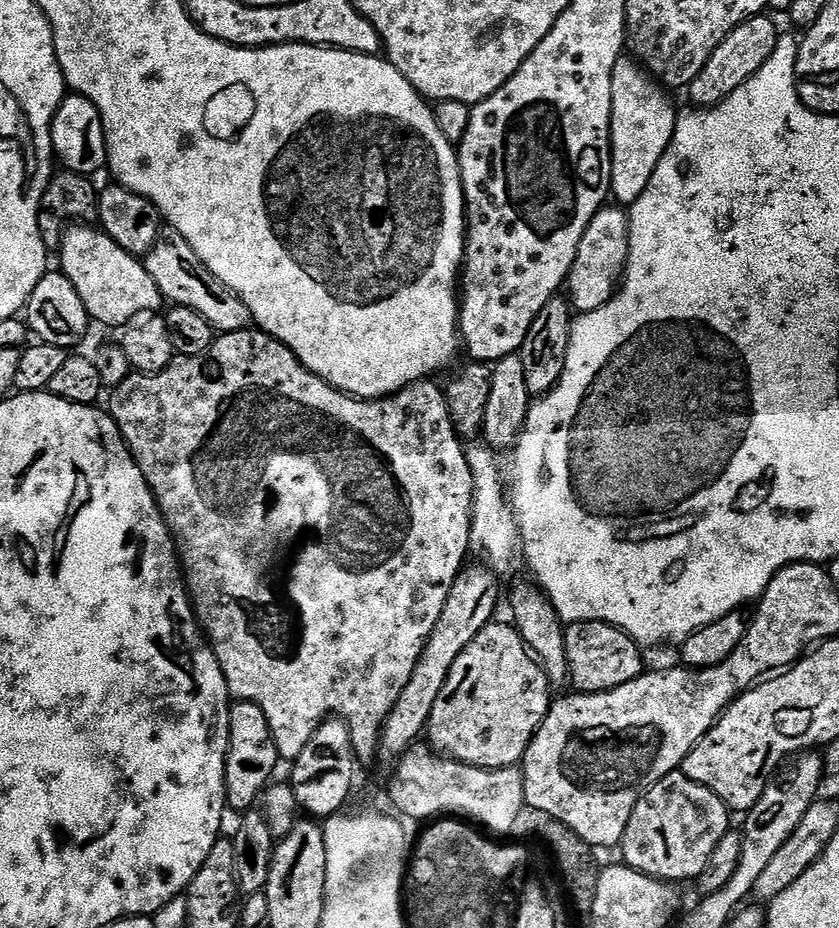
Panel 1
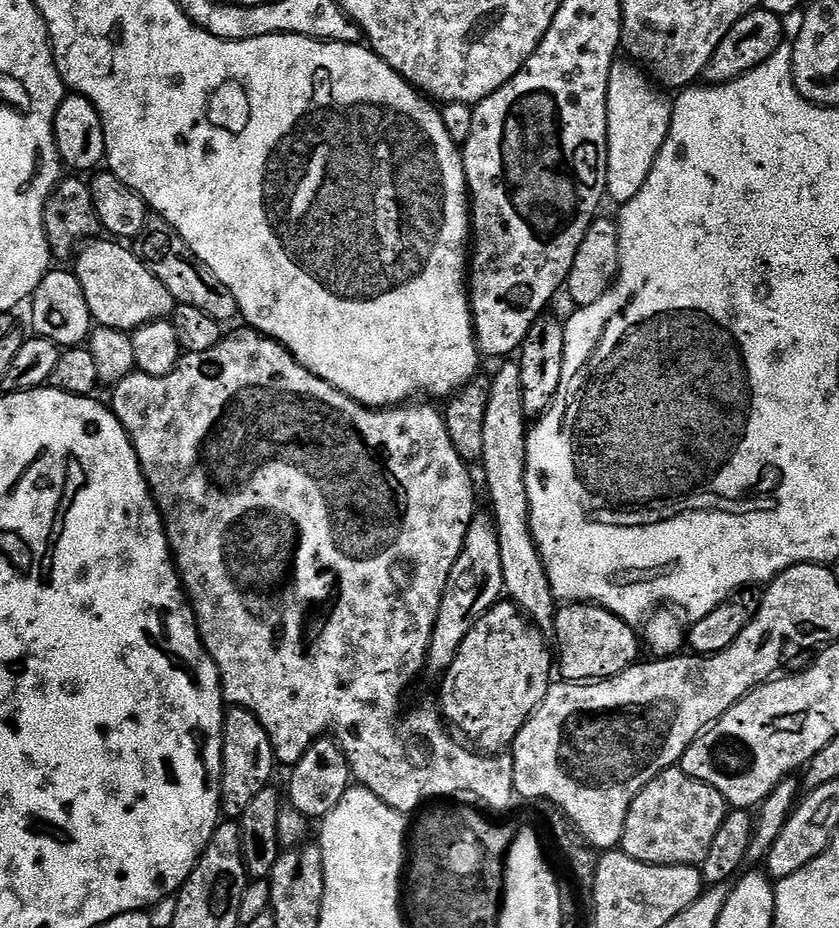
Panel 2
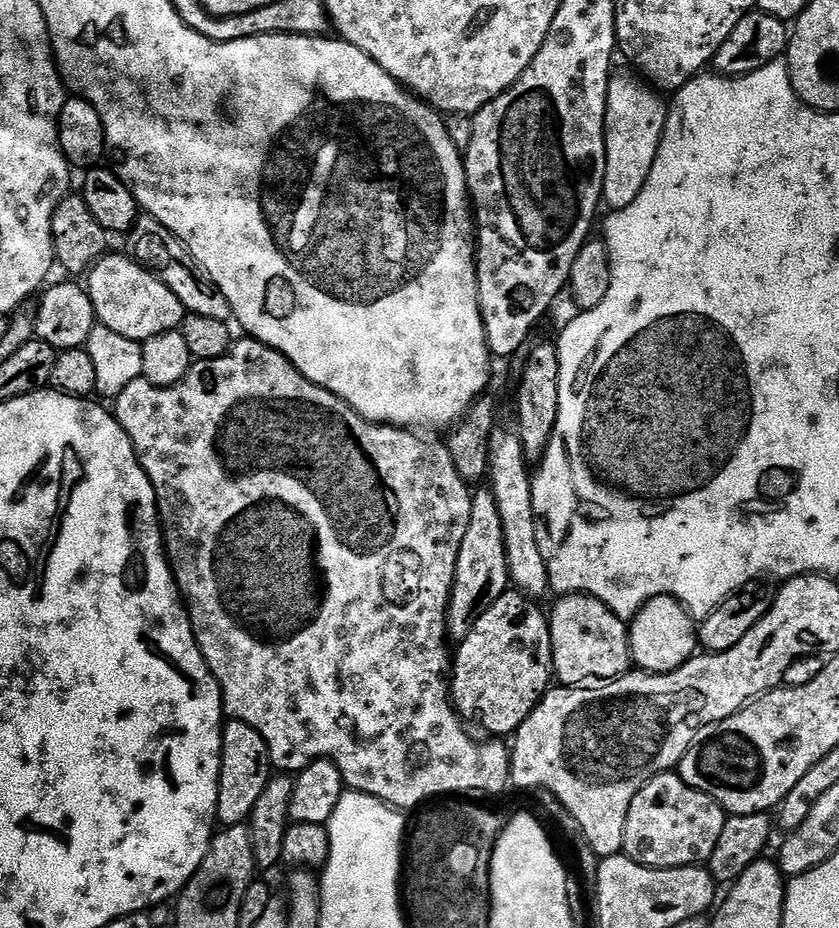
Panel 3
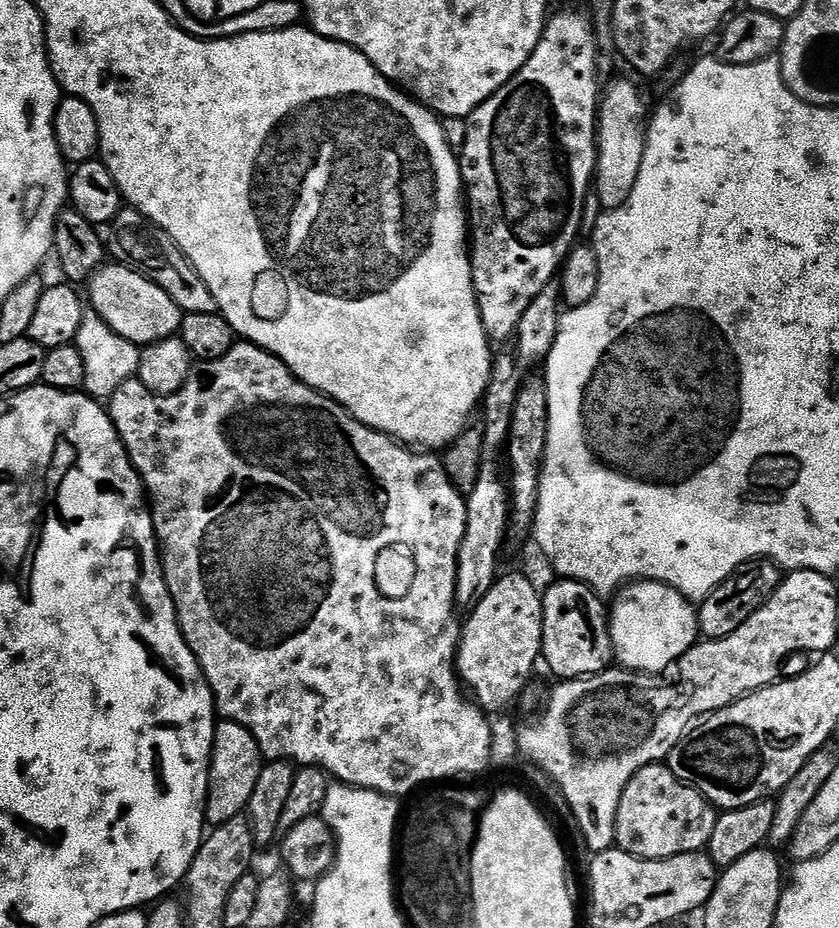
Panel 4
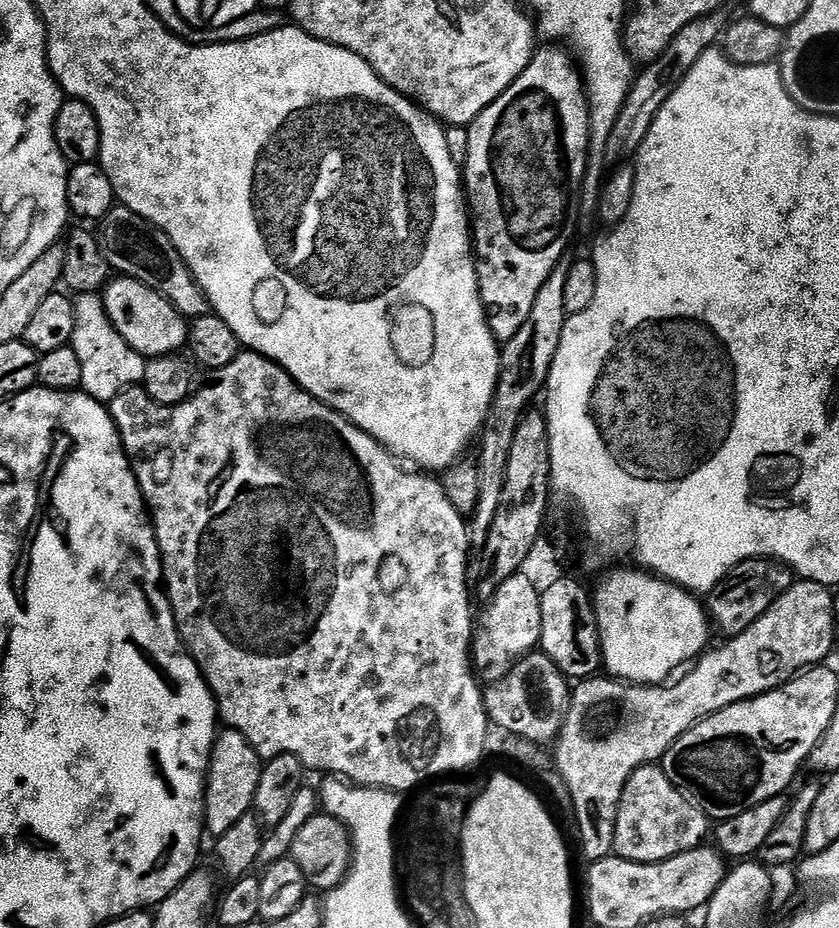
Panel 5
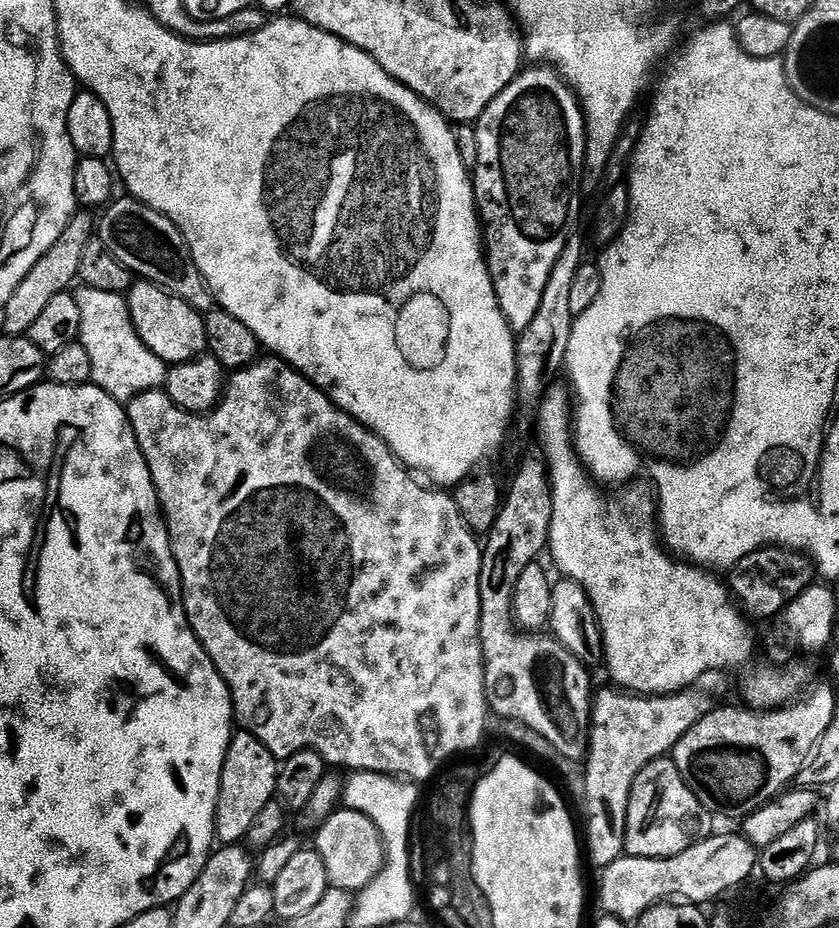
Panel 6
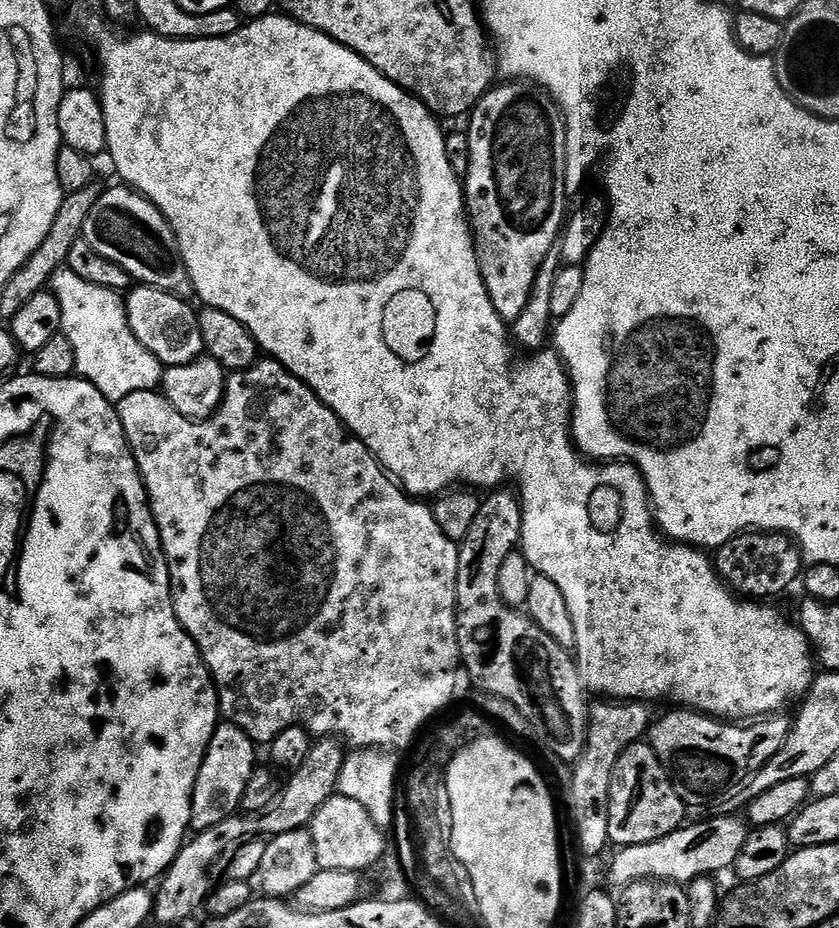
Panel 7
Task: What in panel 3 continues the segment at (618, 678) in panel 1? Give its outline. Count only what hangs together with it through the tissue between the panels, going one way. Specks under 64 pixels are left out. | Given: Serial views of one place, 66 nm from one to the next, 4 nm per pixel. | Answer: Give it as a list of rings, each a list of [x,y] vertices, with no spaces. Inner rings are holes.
[[[569,592],[561,595],[547,613],[548,629],[552,639],[552,670],[557,680],[564,686],[584,686],[589,682],[607,682],[620,676],[627,676],[633,667],[630,628],[619,620],[598,598],[587,596],[584,592]]]

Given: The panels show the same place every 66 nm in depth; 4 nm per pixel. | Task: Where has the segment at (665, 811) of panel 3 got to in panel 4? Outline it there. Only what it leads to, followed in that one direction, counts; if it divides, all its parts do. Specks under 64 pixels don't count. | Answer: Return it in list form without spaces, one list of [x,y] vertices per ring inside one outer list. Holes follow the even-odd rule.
[[[667,763],[651,764],[626,786],[616,819],[616,844],[643,860],[665,860],[678,854],[704,852],[712,841],[718,809],[707,796],[676,776]]]

